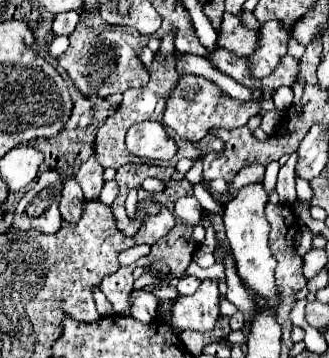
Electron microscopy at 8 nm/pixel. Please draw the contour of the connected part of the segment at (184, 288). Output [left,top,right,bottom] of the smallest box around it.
[177,277,201,295]

